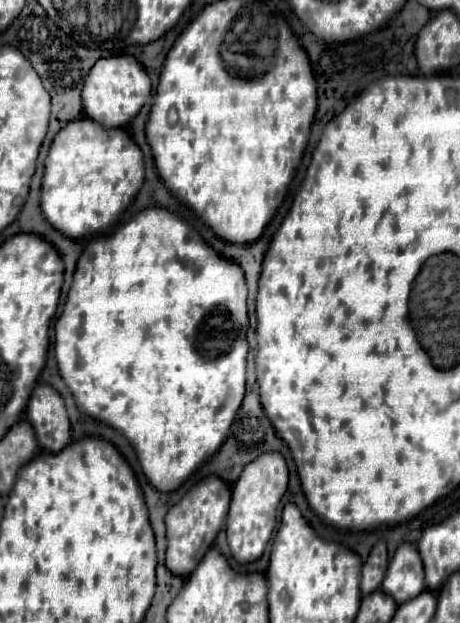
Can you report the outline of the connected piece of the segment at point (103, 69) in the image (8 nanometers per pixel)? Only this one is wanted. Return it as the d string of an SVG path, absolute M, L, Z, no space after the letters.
M130 54L120 56L108 56L100 58L98 64L88 72L84 88L82 88L82 100L84 100L84 112L88 118L96 120L98 124L112 128L112 126L126 126L138 110L144 106L144 102L150 96L150 78L144 70L144 66Z

